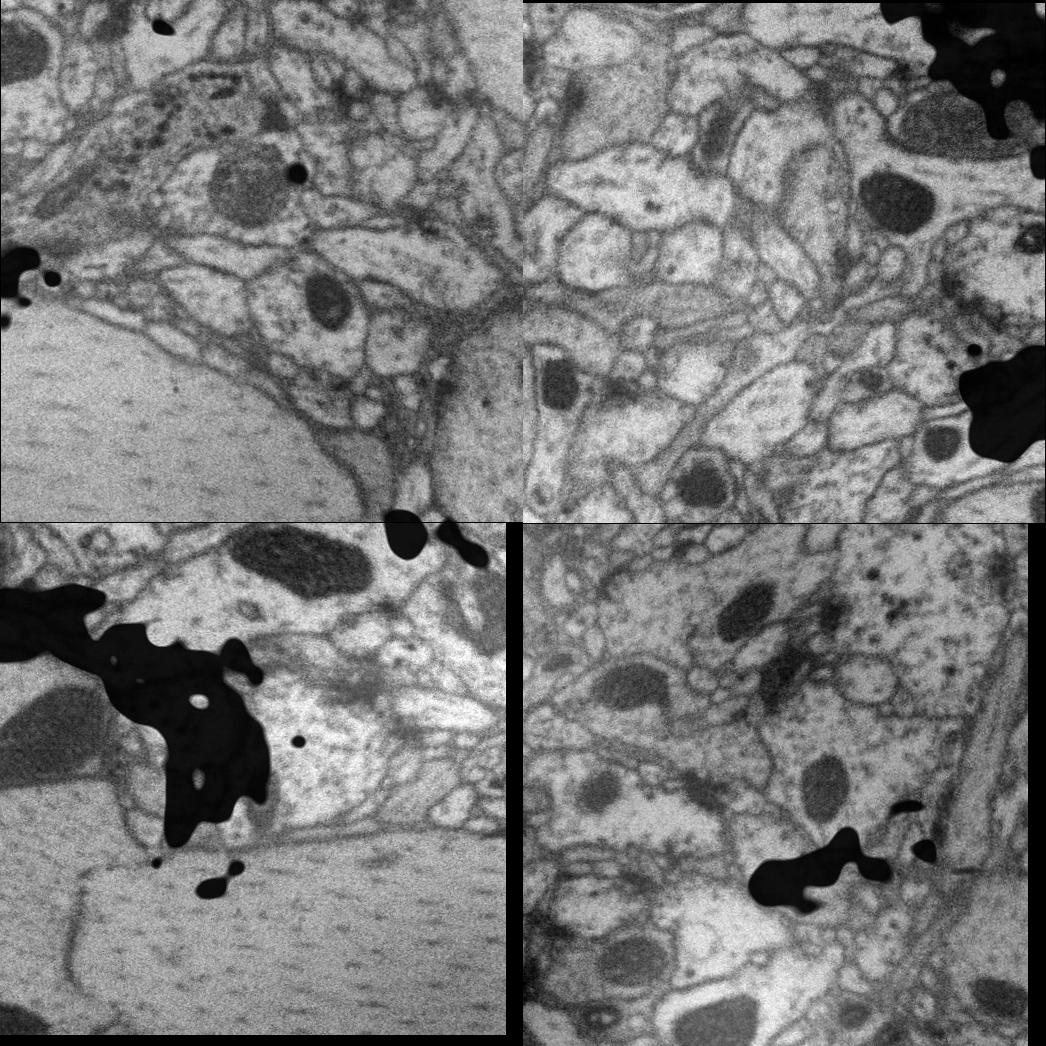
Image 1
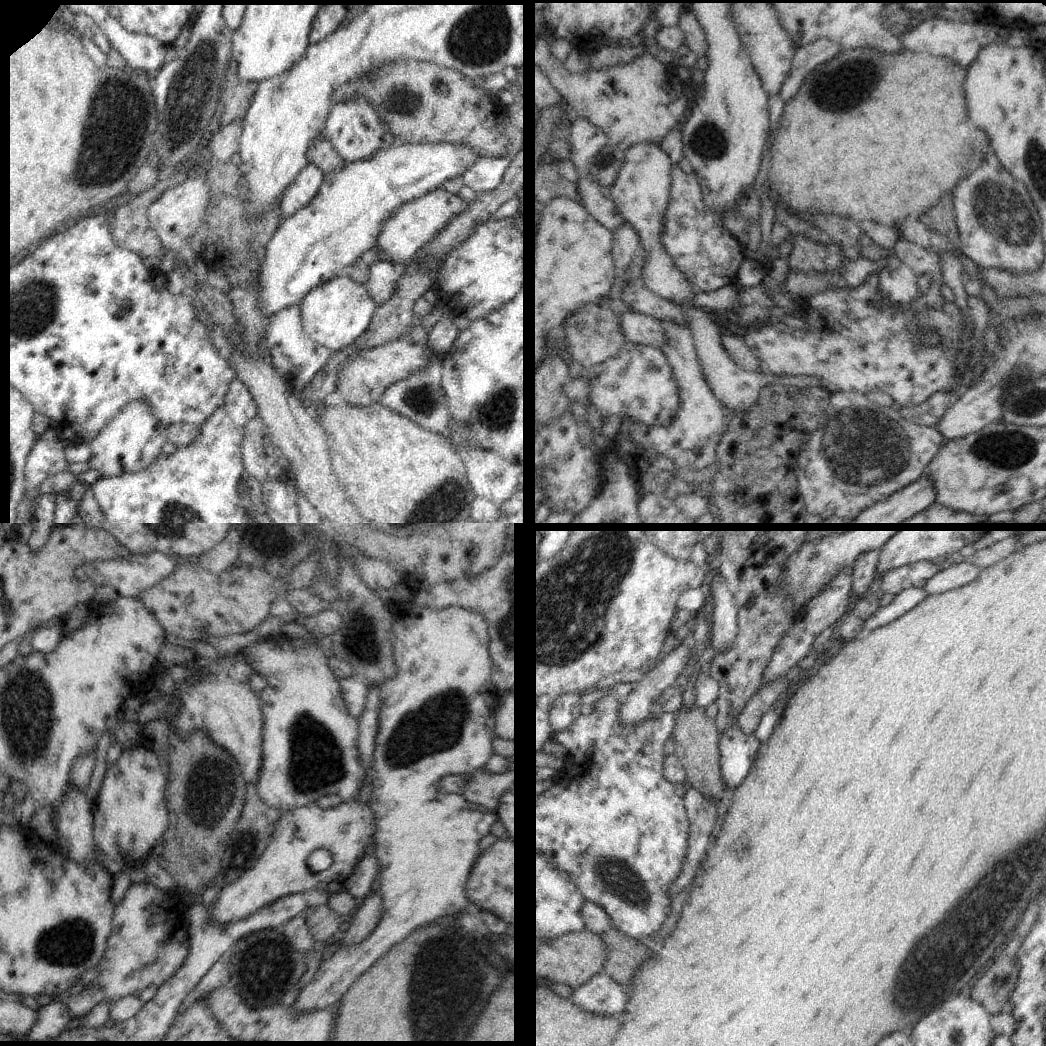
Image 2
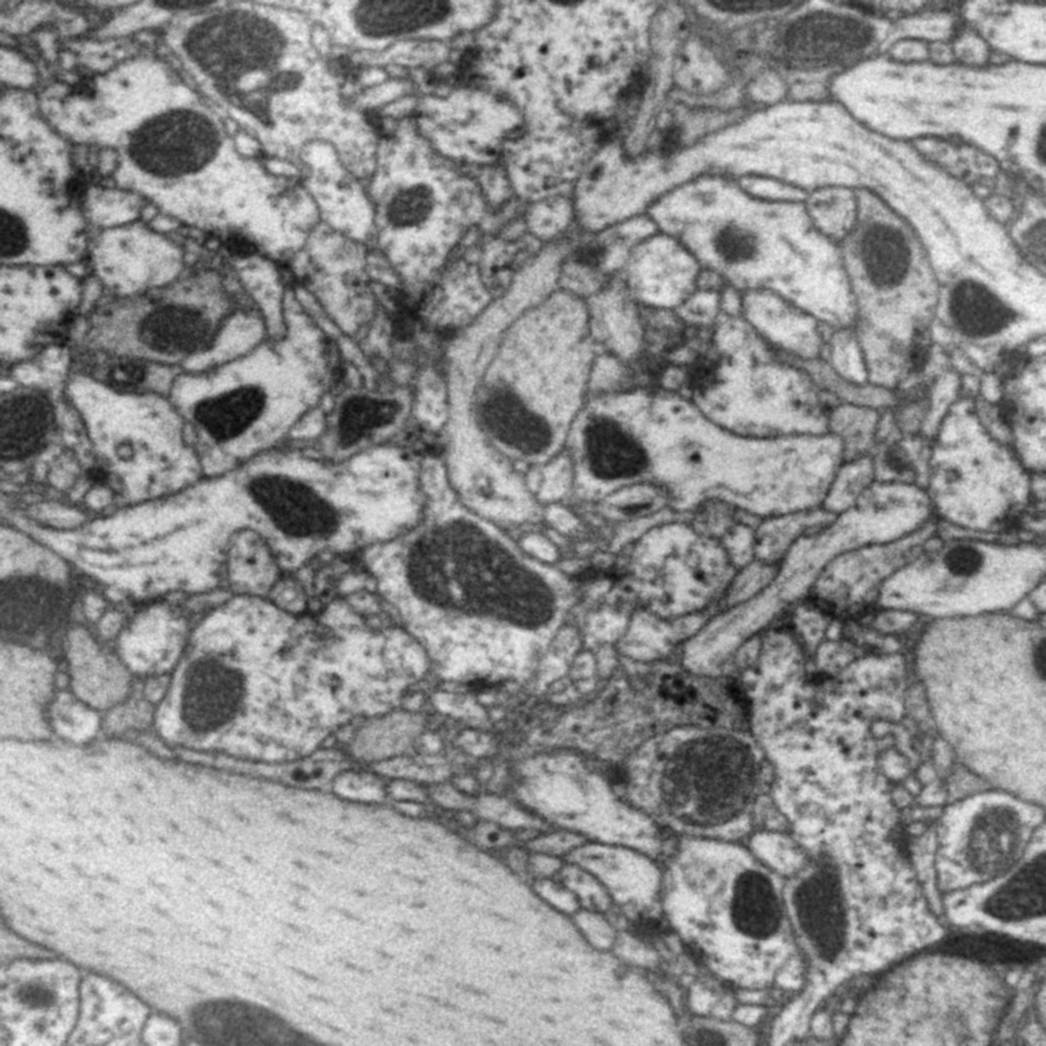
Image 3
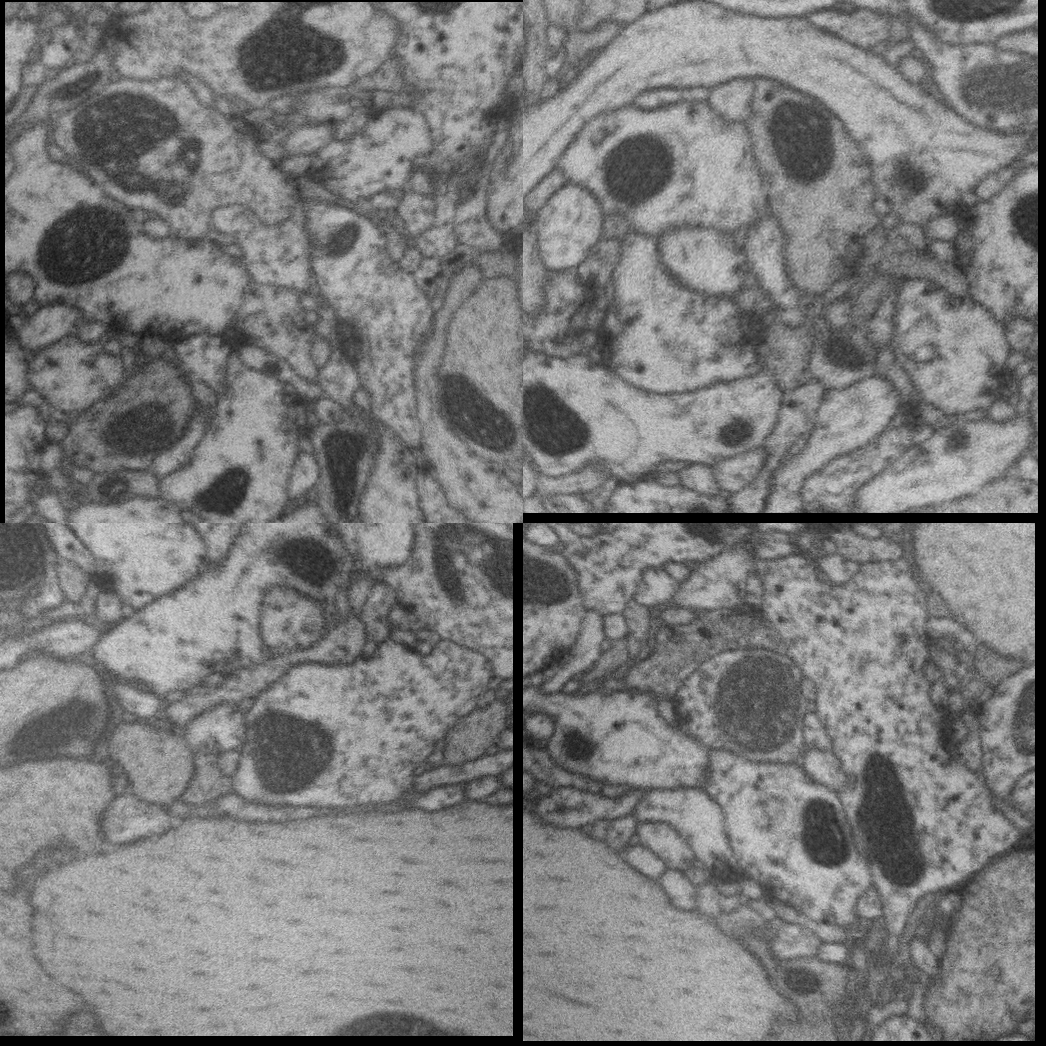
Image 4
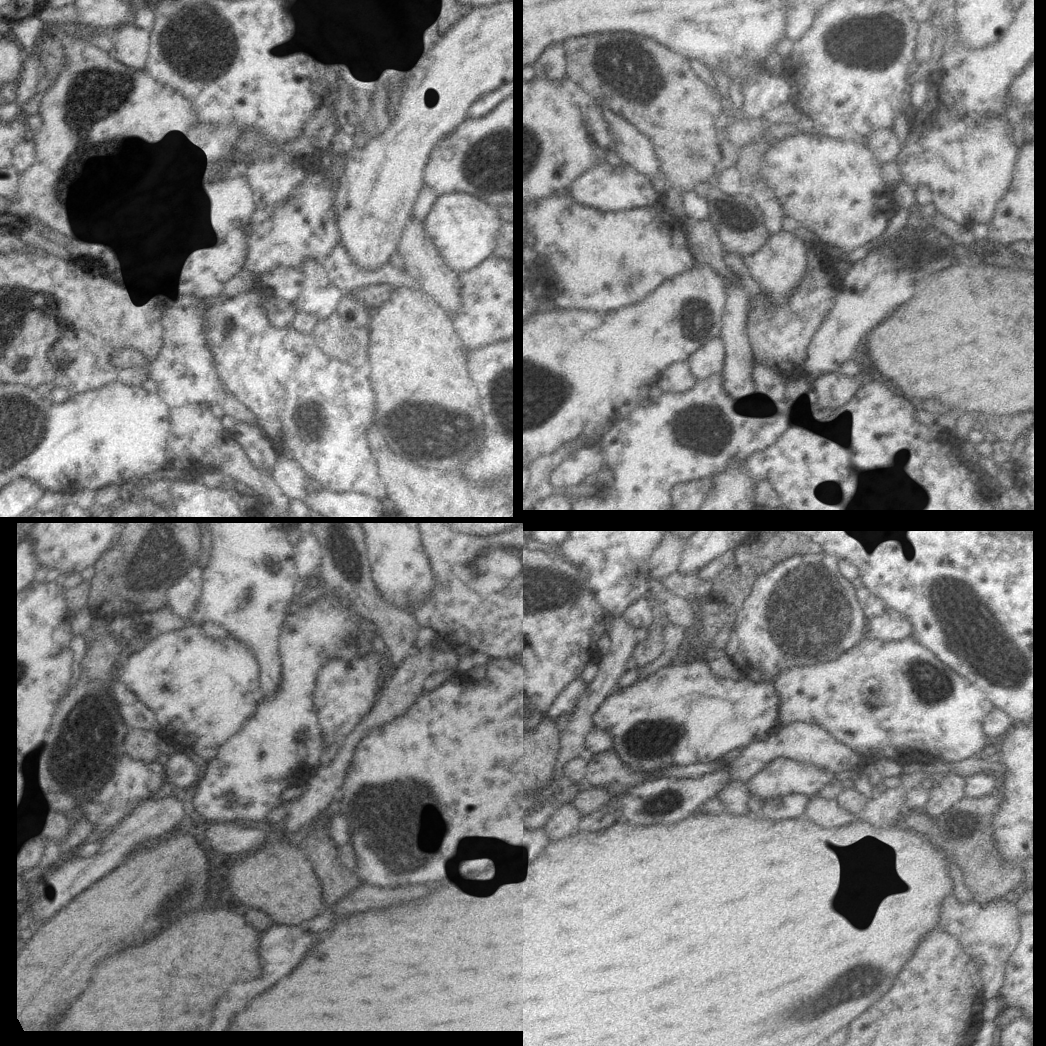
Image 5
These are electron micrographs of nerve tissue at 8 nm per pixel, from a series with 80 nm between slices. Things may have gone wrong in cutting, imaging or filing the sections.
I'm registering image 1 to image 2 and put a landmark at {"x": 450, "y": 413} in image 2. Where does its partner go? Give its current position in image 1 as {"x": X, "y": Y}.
{"x": 564, "y": 419}

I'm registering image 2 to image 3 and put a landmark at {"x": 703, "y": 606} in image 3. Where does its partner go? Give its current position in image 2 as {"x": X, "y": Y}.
{"x": 681, "y": 380}

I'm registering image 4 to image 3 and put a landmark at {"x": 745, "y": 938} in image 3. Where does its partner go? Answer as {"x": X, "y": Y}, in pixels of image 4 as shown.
{"x": 822, "y": 872}

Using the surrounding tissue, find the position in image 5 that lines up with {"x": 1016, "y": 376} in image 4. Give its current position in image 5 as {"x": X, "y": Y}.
{"x": 903, "y": 186}

